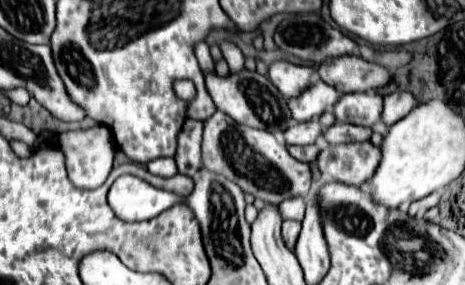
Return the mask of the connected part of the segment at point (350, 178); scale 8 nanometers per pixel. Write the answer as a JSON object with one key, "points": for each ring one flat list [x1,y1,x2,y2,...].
{"points":[[347,143,327,145,317,159,325,179,341,181,347,185,363,185,381,161,381,151,373,143]]}

